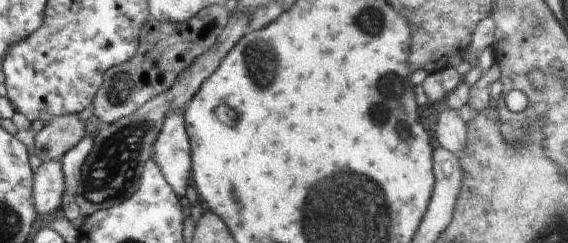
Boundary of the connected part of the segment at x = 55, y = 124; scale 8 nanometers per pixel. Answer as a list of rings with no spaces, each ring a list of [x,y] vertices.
[[[78,114],[54,117],[37,131],[32,147],[42,162],[60,163],[64,153],[88,135],[85,123],[78,120],[77,116]]]

